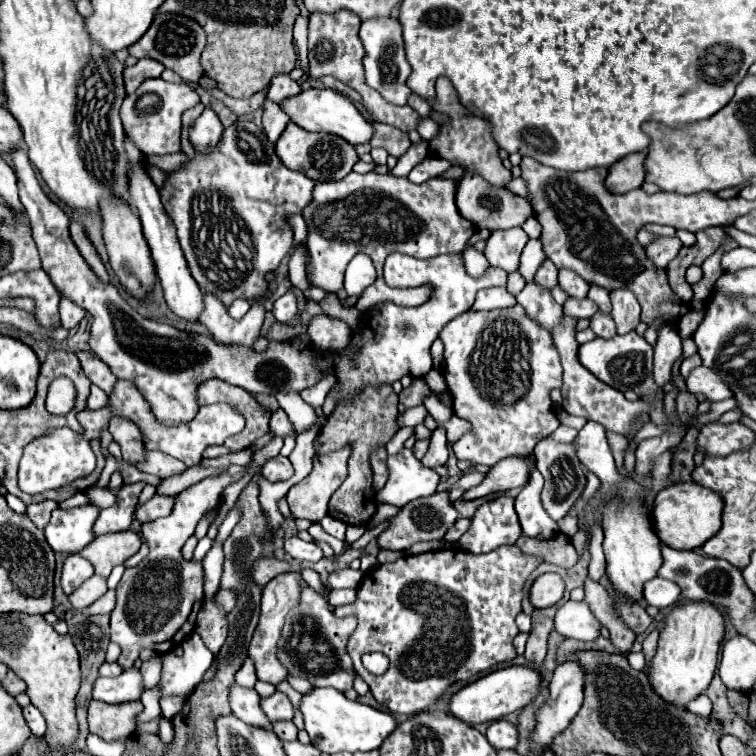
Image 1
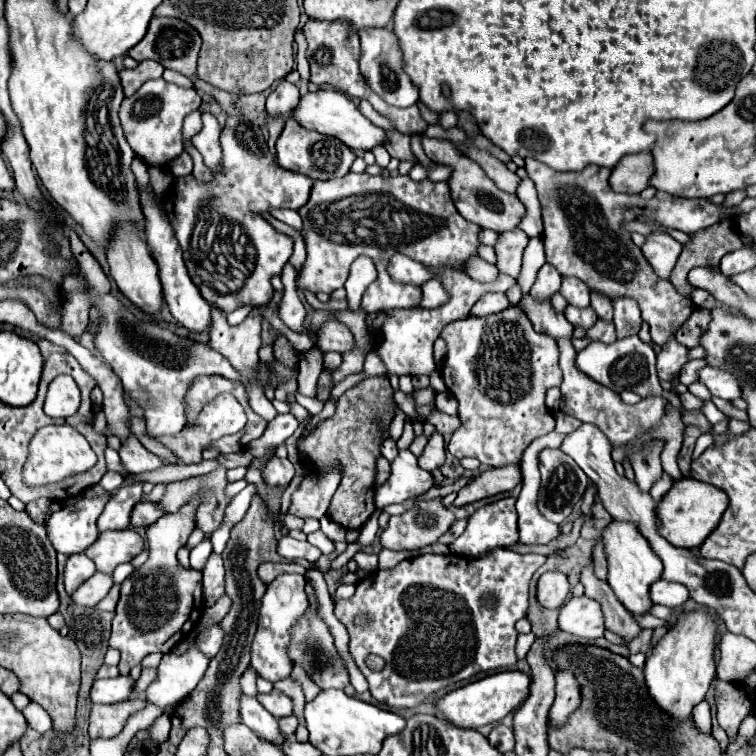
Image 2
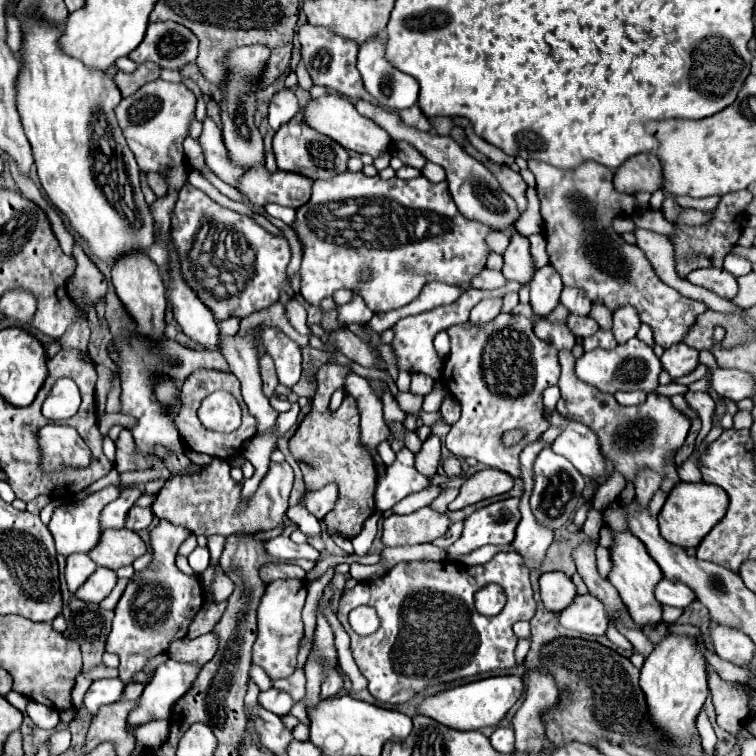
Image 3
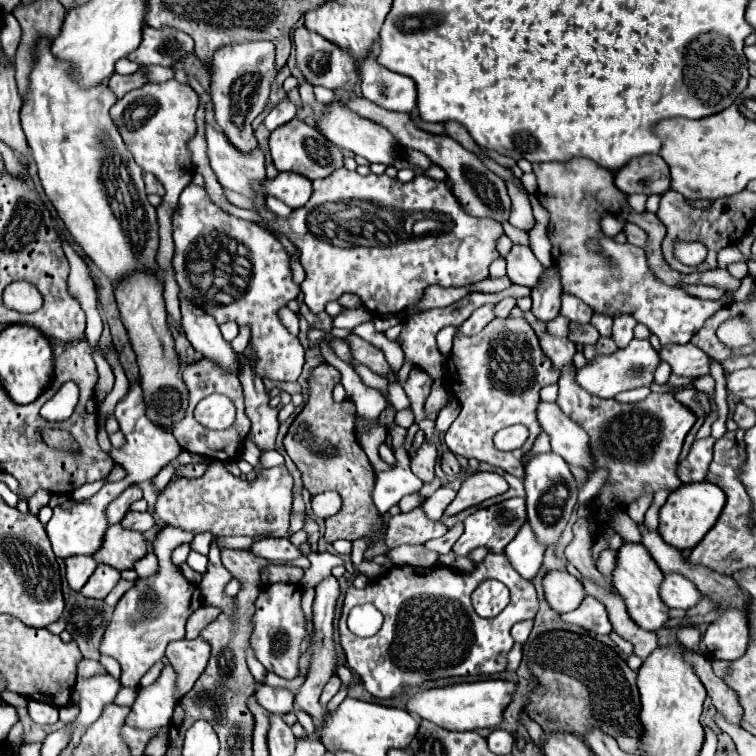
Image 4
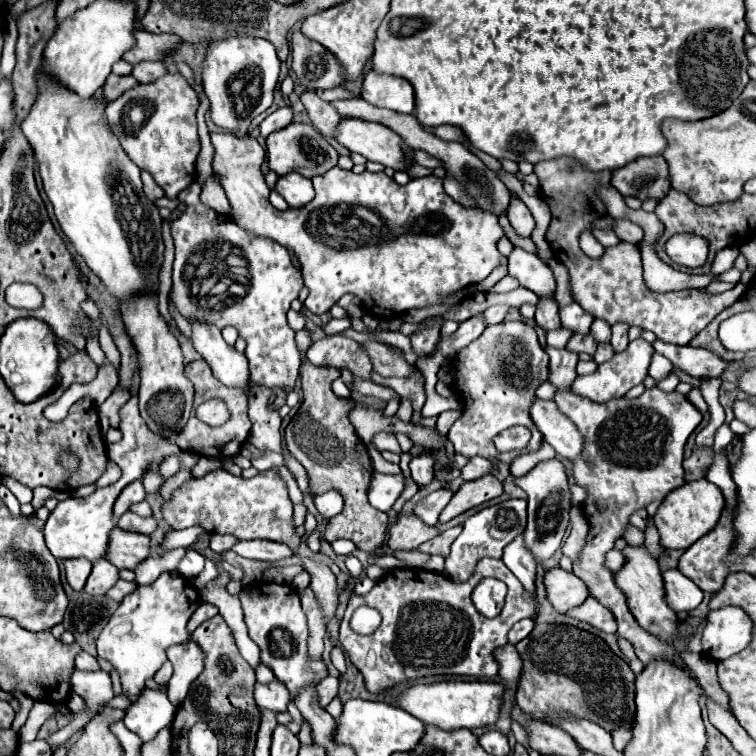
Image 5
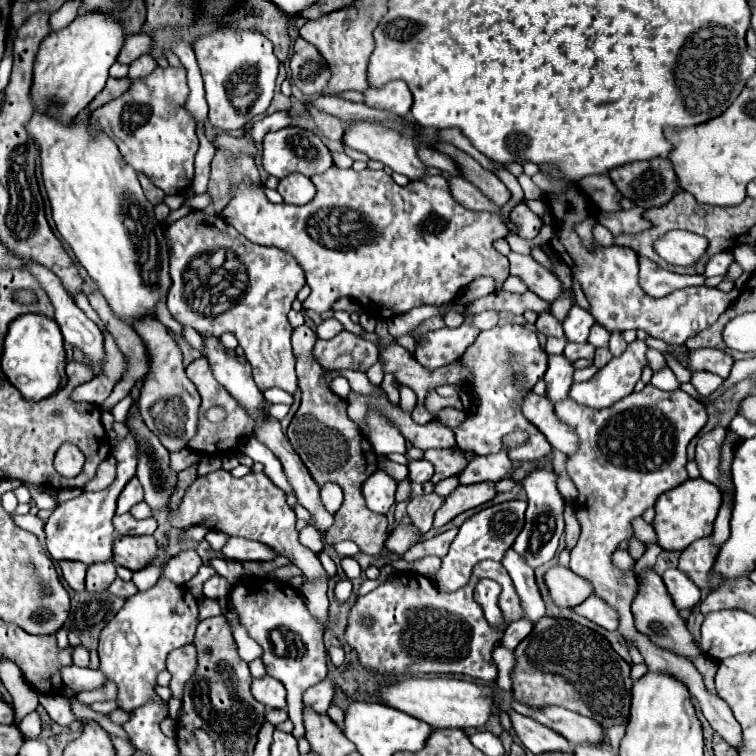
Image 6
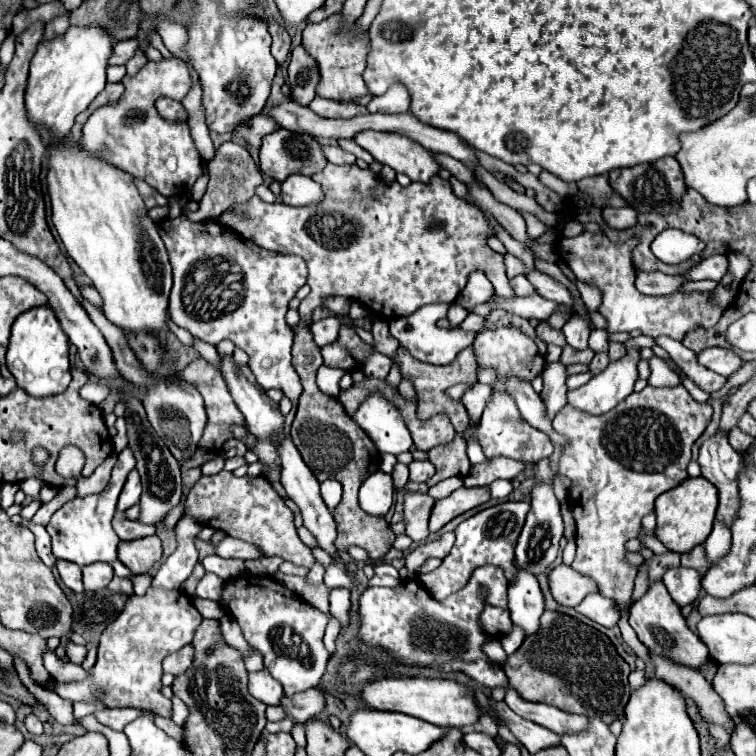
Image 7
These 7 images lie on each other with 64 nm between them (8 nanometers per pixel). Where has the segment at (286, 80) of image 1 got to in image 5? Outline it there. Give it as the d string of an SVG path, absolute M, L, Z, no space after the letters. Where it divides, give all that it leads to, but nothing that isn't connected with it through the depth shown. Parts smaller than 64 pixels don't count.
M280 108L276 112L272 112L270 116L266 116L260 124L260 136L266 138L270 132L276 132L276 130L282 130L286 128L288 124L292 122L292 108Z

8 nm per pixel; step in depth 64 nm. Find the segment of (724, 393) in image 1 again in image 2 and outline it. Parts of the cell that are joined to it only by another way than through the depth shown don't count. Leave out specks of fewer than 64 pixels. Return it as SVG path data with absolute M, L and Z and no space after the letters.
M706 366L700 372L700 380L708 386L712 396L718 396L718 398L724 398L724 400L742 398L740 378L736 374L732 374L732 372L728 372L728 370Z

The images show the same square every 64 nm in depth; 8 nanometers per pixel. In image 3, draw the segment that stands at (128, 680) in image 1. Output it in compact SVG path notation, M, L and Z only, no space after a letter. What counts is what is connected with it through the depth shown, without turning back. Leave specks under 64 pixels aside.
M100 678L94 680L88 692L84 694L84 708L90 712L90 718L96 716L100 706L112 704L120 700L120 694L124 690L124 684L120 678Z

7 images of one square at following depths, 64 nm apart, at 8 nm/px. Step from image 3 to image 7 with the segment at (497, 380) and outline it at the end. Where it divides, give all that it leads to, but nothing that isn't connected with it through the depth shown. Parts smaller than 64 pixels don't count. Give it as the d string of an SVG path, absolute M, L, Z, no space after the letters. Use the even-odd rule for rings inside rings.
M496 328L496 330L478 332L474 340L474 352L476 352L476 360L480 366L492 366L502 376L514 374L522 380L532 380L544 370L544 358L538 354L534 340L516 328ZM494 384L494 396L488 402L480 426L478 428L468 428L466 436L472 436L474 432L478 434L478 440L482 444L482 450L486 454L486 458L498 458L498 456L506 456L512 460L520 460L526 464L536 464L542 458L548 458L552 454L552 440L548 434L532 428L518 412L514 400L510 394L504 392L502 384Z

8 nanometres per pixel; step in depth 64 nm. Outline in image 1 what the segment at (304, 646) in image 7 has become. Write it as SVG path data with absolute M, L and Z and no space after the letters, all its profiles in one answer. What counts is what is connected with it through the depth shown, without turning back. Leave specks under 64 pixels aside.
M290 572L290 574L280 574L274 580L270 580L264 590L262 590L262 612L260 612L260 624L254 632L254 638L250 642L248 654L252 656L252 662L256 666L256 676L258 680L270 682L270 684L278 684L286 678L288 670L282 666L282 662L278 660L278 640L282 636L282 628L284 628L284 620L286 614L296 608L296 604L300 604L300 586L302 576L300 572Z

